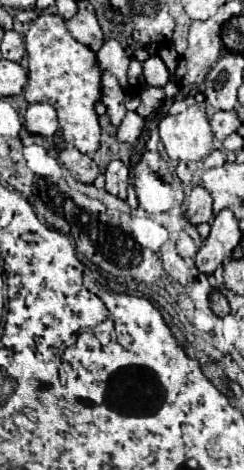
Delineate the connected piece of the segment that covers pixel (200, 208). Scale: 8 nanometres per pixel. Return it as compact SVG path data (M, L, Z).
M194 187L188 199L188 209L186 215L192 223L204 223L212 219L212 195L204 187Z

